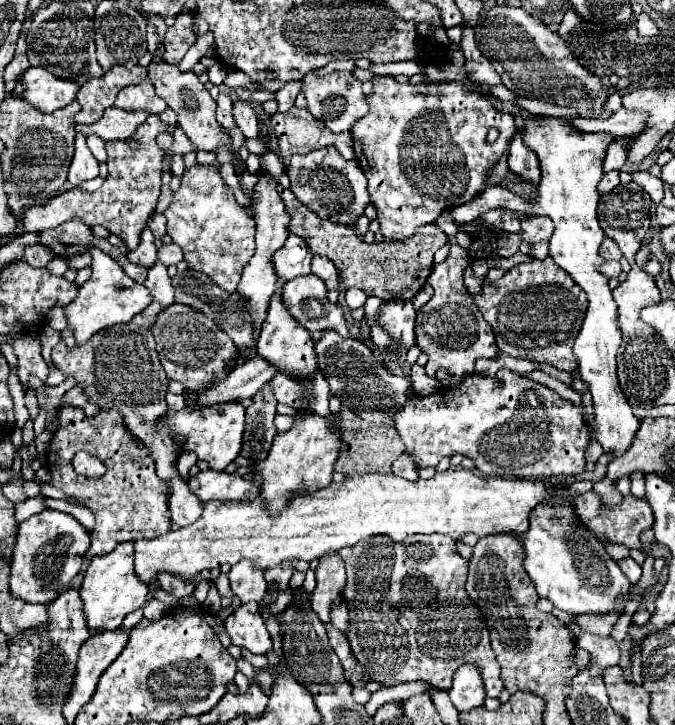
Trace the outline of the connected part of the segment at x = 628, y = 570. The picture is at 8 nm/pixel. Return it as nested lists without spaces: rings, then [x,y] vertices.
[[[623,559],[623,561],[619,561],[619,567],[621,567],[621,571],[629,577],[631,585],[635,585],[635,583],[639,581],[639,577],[641,577],[641,567],[639,567],[633,559]]]

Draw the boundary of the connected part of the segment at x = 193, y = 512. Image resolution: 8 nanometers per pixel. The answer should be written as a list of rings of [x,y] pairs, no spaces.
[[[135,323],[107,327],[105,331],[99,331],[97,335],[93,335],[93,339],[89,339],[89,343],[85,345],[67,347],[61,341],[53,347],[51,355],[53,355],[53,363],[65,375],[77,377],[77,383],[85,387],[89,401],[97,403],[103,411],[119,409],[125,415],[127,429],[151,449],[155,465],[157,465],[157,475],[173,487],[173,495],[169,497],[171,521],[177,527],[195,523],[203,513],[203,503],[197,499],[197,495],[189,491],[187,483],[177,473],[177,467],[175,467],[177,453],[175,453],[173,439],[169,435],[165,437],[165,433],[155,431],[155,423],[169,413],[165,403],[169,379],[159,363],[151,329],[139,327]]]

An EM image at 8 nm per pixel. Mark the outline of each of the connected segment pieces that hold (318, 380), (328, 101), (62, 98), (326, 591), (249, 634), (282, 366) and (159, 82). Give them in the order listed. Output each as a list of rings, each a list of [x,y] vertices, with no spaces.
[[[319,371],[313,377],[313,383],[309,383],[309,387],[301,387],[301,383],[297,383],[297,379],[289,379],[289,375],[281,375],[281,373],[277,373],[269,383],[271,383],[273,393],[279,403],[291,405],[293,409],[309,407],[309,411],[313,411],[325,419],[331,417],[329,383],[325,383],[325,377]]]
[[[333,71],[325,77],[315,77],[313,73],[307,73],[303,77],[301,91],[307,97],[307,109],[313,113],[313,117],[321,119],[333,133],[349,131],[357,119],[369,113],[369,105],[365,93],[361,91],[361,83],[347,71]]]
[[[31,67],[23,77],[23,99],[29,101],[43,113],[53,113],[75,101],[79,85],[73,81],[57,79],[53,73],[45,71],[43,67]]]
[[[329,553],[329,555],[323,555],[319,559],[319,567],[315,569],[315,575],[317,575],[317,587],[311,595],[311,607],[313,611],[317,613],[317,617],[323,621],[323,623],[329,623],[329,611],[331,611],[331,603],[333,599],[337,599],[345,587],[345,563],[343,559],[339,557],[339,553]]]
[[[259,603],[239,605],[227,619],[225,629],[233,645],[245,647],[251,653],[267,653],[271,649],[271,637],[259,615]]]
[[[285,279],[277,281],[277,291],[273,293],[271,305],[269,305],[269,313],[267,313],[267,321],[263,323],[261,329],[261,337],[257,341],[257,353],[267,359],[269,363],[273,363],[279,371],[285,371],[297,379],[309,379],[313,377],[313,373],[317,371],[317,353],[315,353],[315,343],[311,333],[289,315],[287,307],[283,305],[281,299],[281,287],[285,285]]]
[[[153,61],[147,67],[147,71],[149,71],[149,79],[153,81],[157,89],[157,95],[165,99],[167,105],[179,115],[179,127],[187,133],[187,137],[197,147],[197,151],[215,151],[215,147],[221,143],[231,145],[229,135],[215,119],[215,101],[211,99],[209,91],[205,89],[205,85],[197,79],[193,71],[179,71],[177,65],[153,63]]]

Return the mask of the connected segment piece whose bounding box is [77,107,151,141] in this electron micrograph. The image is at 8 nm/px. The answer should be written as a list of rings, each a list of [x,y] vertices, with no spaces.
[[[109,107],[97,123],[85,127],[77,125],[77,131],[83,135],[101,135],[105,141],[125,141],[133,135],[133,131],[137,131],[141,123],[145,123],[149,115],[151,113],[147,111],[121,111],[117,107]]]

